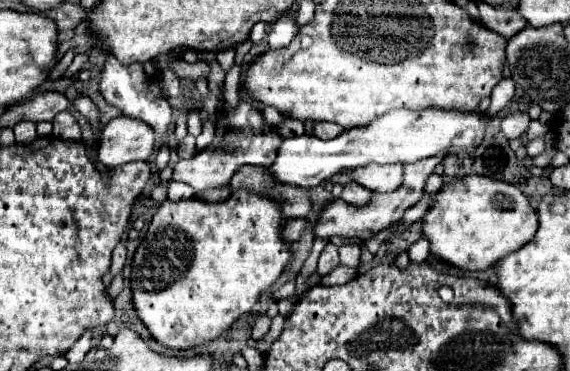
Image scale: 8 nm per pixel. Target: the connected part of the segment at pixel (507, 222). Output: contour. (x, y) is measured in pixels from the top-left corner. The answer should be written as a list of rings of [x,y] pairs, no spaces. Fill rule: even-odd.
[[[469,174],[441,186],[421,220],[421,232],[429,240],[429,254],[433,258],[459,270],[487,270],[499,258],[511,254],[513,250],[519,250],[525,242],[529,242],[529,238],[533,238],[533,234],[537,232],[537,214],[529,204],[529,198],[517,186],[487,176]]]

